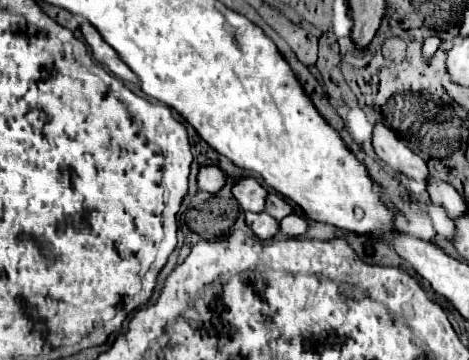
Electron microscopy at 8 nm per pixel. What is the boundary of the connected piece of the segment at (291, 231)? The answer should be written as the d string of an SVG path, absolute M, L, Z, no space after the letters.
M287 215L287 219L281 219L281 231L287 235L305 235L309 229L307 219L303 219L301 215Z

